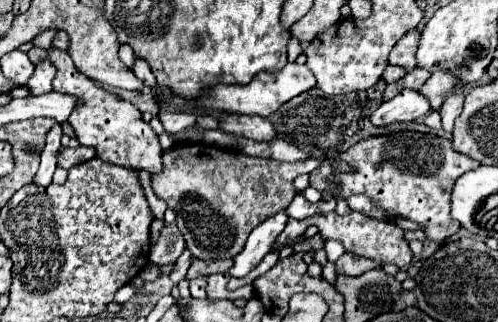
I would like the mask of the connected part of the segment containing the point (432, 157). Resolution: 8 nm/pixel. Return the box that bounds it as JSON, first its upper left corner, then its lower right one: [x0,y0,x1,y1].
[330,131,480,243]

